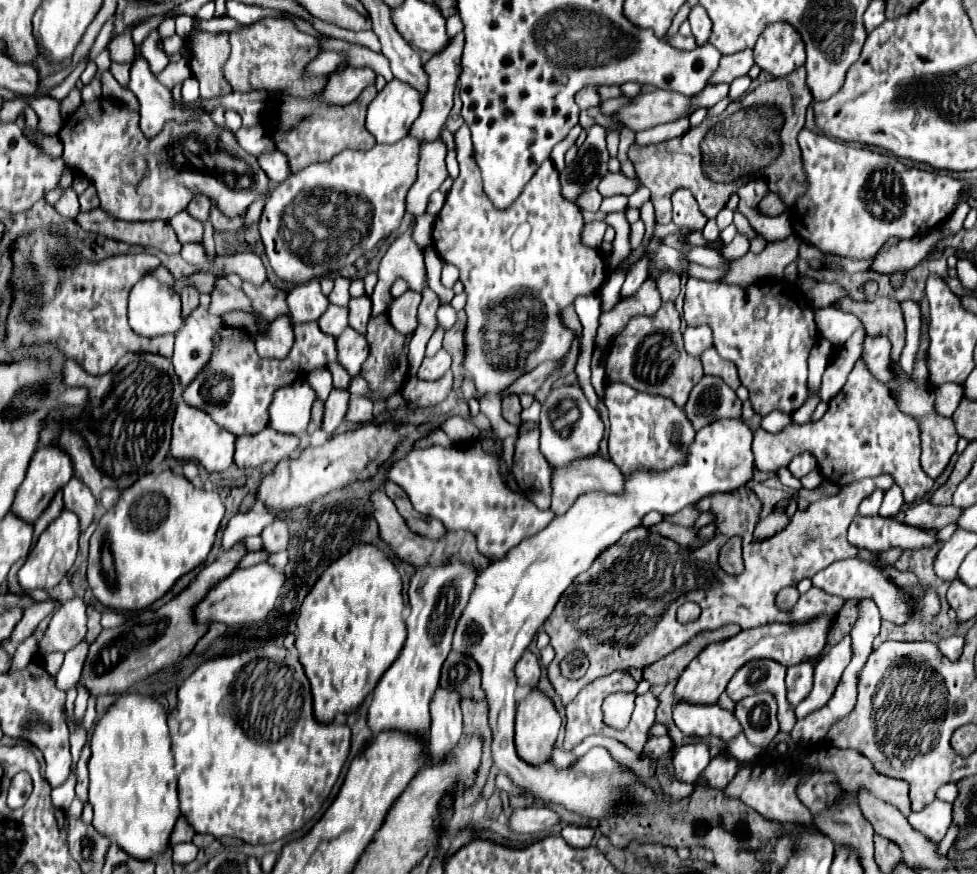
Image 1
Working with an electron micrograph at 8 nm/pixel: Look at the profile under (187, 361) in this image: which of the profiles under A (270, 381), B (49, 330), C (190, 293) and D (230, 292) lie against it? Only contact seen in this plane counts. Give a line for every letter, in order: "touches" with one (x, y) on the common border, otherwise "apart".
A: touches (208, 361)
B: touches (172, 346)
C: touches (191, 310)
D: touches (214, 314)

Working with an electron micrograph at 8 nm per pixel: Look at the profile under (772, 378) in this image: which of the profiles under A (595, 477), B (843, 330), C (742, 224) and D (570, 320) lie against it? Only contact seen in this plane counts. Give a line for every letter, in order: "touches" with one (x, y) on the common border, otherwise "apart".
A: apart
B: touches (815, 323)
C: apart
D: apart

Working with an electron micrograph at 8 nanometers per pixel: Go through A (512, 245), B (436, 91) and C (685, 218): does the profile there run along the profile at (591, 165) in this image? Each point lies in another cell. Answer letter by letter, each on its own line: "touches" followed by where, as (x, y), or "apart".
A: touches (560, 189)
B: apart
C: apart

